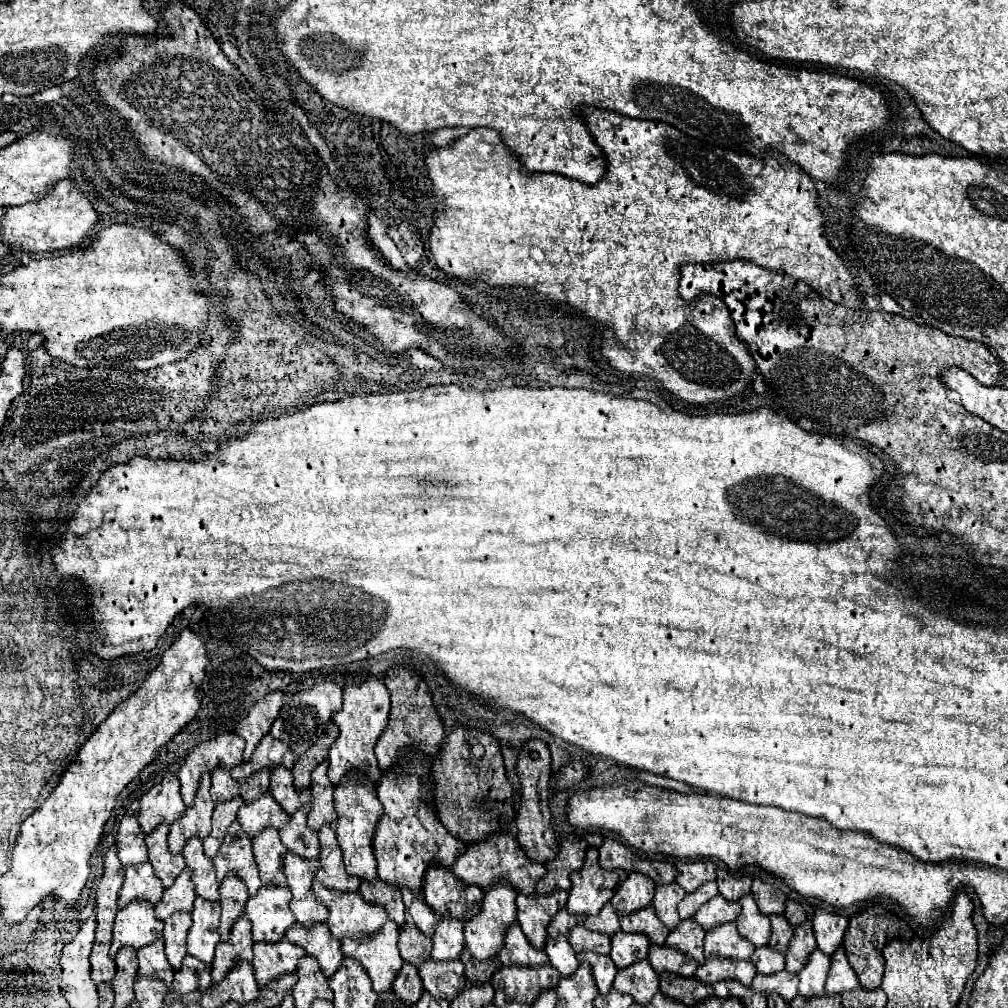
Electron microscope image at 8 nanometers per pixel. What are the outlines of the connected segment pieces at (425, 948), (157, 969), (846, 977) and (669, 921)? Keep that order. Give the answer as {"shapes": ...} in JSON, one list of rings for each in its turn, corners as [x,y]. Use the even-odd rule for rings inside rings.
{"shapes":[[[[400,926],[400,956],[418,966],[424,960],[430,958],[430,948],[432,948],[432,940],[428,936],[424,936],[424,932],[420,932],[416,926]]],[[[162,938],[138,950],[138,976],[158,976],[160,980],[166,982],[168,988],[172,986],[174,970],[170,968],[170,962],[166,960]]],[[[840,946],[832,954],[832,964],[830,964],[828,980],[826,980],[826,994],[842,994],[852,988],[858,988],[858,978],[854,968],[848,964],[844,948]]],[[[672,882],[672,884],[658,884],[656,886],[656,894],[652,900],[652,906],[656,908],[656,916],[662,920],[664,926],[674,928],[674,924],[678,924],[678,902],[684,898],[684,890]]]]}

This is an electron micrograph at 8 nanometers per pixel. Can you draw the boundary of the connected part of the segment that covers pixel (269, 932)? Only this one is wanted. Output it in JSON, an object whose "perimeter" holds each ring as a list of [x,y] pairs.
{"perimeter":[[[262,886],[246,902],[246,918],[252,922],[254,942],[278,942],[284,938],[286,928],[294,924],[290,912],[290,888]]]}

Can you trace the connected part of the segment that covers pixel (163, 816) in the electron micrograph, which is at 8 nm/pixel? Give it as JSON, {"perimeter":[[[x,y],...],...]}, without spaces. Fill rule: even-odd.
{"perimeter":[[[166,774],[162,782],[158,782],[140,798],[138,822],[144,834],[150,834],[152,828],[156,828],[160,822],[172,824],[184,812],[184,808],[186,806],[180,796],[180,784],[176,774]]]}

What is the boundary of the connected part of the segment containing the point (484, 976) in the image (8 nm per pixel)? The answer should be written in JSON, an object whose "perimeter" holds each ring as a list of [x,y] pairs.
{"perimeter":[[[468,948],[462,950],[460,960],[462,960],[464,966],[466,966],[466,978],[468,978],[468,980],[490,980],[492,974],[502,966],[496,956],[492,956],[492,958],[488,958],[488,960],[478,960],[478,958],[474,958]]]}

